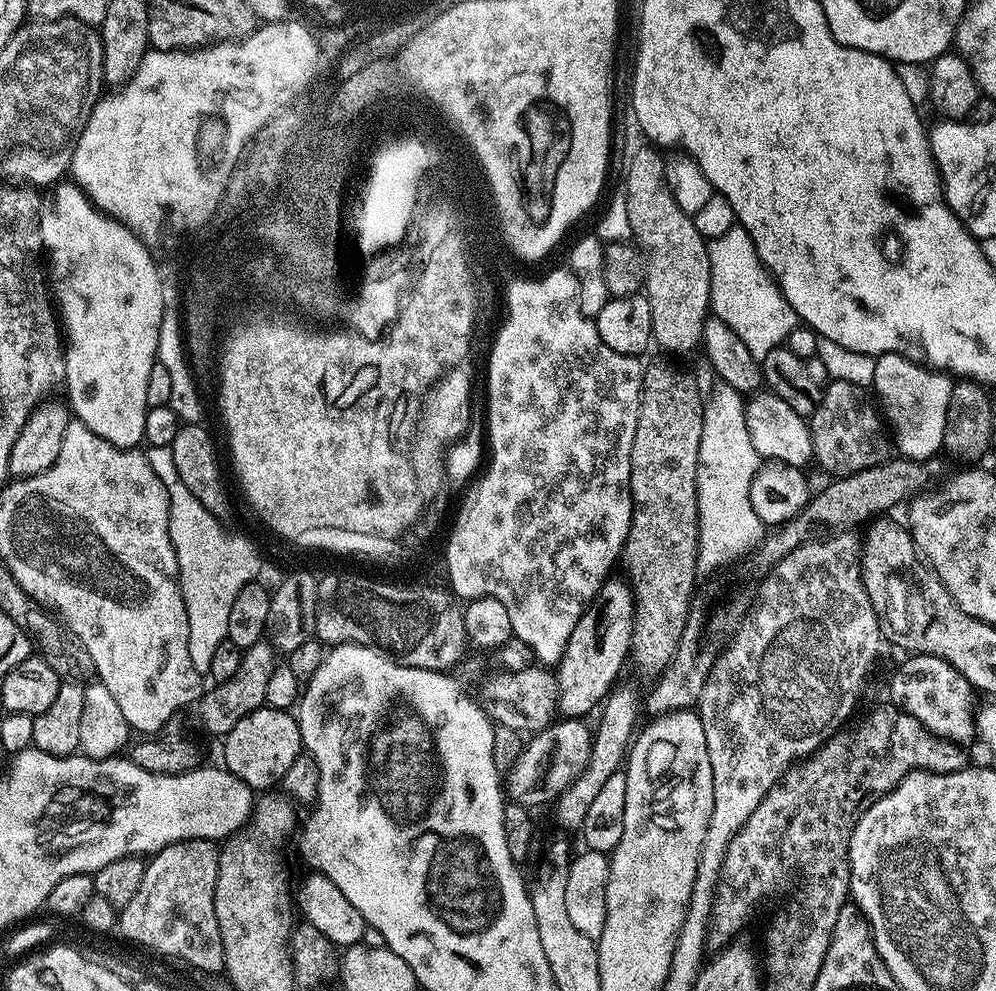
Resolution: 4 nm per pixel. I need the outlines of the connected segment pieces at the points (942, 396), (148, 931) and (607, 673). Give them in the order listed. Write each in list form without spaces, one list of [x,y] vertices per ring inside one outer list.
[[[883,352],[876,357],[871,391],[874,396],[876,392],[879,411],[894,437],[895,451],[897,448],[903,459],[928,462],[936,451],[939,453],[943,449],[946,410],[950,406],[953,383],[947,371],[907,360],[898,352]]]
[[[211,840],[174,842],[155,853],[144,865],[144,877],[142,886],[138,886],[138,894],[134,894],[134,898],[130,898],[130,902],[126,902],[126,906],[119,909],[118,932],[125,936],[125,941],[152,944],[152,947],[161,950],[164,958],[169,958],[174,952],[180,953],[202,966],[202,969],[223,973],[222,930],[218,926],[218,914],[214,910],[220,854],[221,849]]]
[[[624,578],[605,580],[582,614],[578,626],[574,626],[570,642],[566,642],[564,657],[561,658],[555,673],[558,708],[565,717],[587,717],[587,712],[595,713],[607,700],[608,693],[621,679],[620,671],[624,668],[624,659],[627,661],[632,651],[633,630],[634,597],[631,583]]]

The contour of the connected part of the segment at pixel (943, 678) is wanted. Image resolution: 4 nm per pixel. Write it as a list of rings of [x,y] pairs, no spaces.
[[[917,656],[904,658],[900,669],[892,676],[892,700],[895,707],[906,714],[918,718],[926,730],[938,734],[956,744],[967,745],[976,733],[974,710],[970,702],[974,697],[974,689],[950,662],[942,662],[942,658],[933,656]]]

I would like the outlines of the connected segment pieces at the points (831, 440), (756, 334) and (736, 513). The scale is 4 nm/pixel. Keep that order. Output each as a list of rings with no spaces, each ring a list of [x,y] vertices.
[[[833,380],[824,390],[820,405],[810,418],[812,452],[815,463],[821,464],[833,477],[858,474],[870,466],[878,466],[890,456],[890,432],[865,389],[850,382]]]
[[[742,227],[726,230],[717,240],[708,241],[710,254],[711,315],[734,330],[754,358],[763,361],[770,350],[781,347],[798,325],[796,312],[776,287],[767,268],[760,263],[752,239]]]
[[[729,384],[716,386],[712,397],[709,400],[707,397],[704,404],[698,462],[700,465],[696,475],[696,527],[700,550],[696,553],[696,566],[701,573],[711,574],[751,552],[766,535],[766,525],[758,518],[758,514],[754,514],[754,506],[750,502],[750,486],[760,469],[762,457],[754,450],[754,442],[750,442],[746,426],[745,397],[735,392]]]

